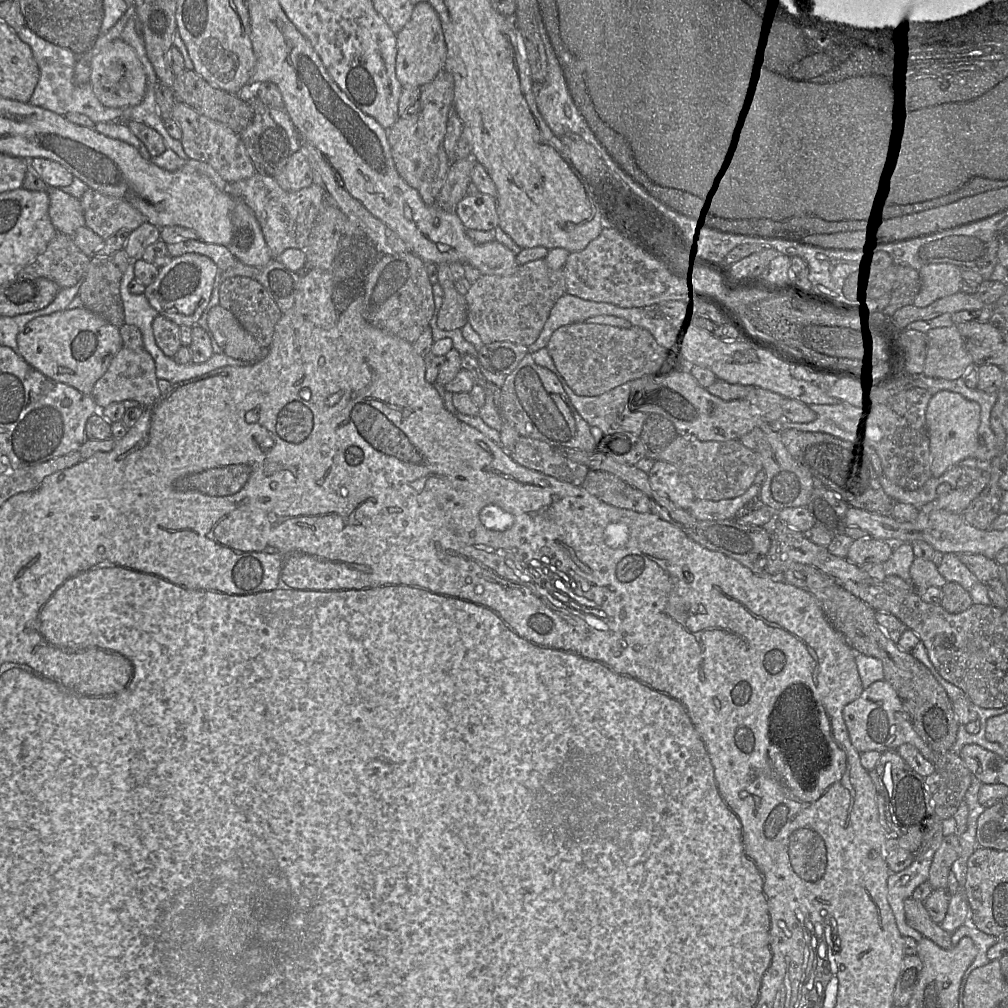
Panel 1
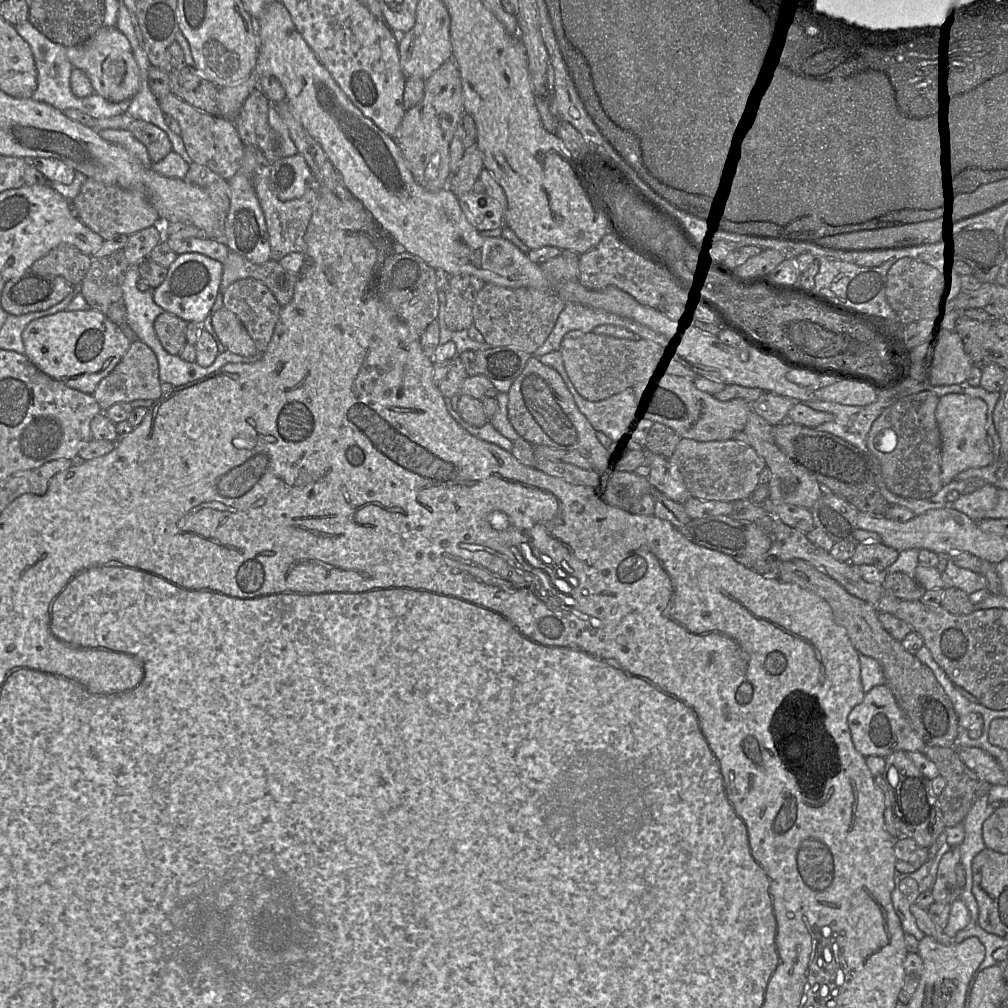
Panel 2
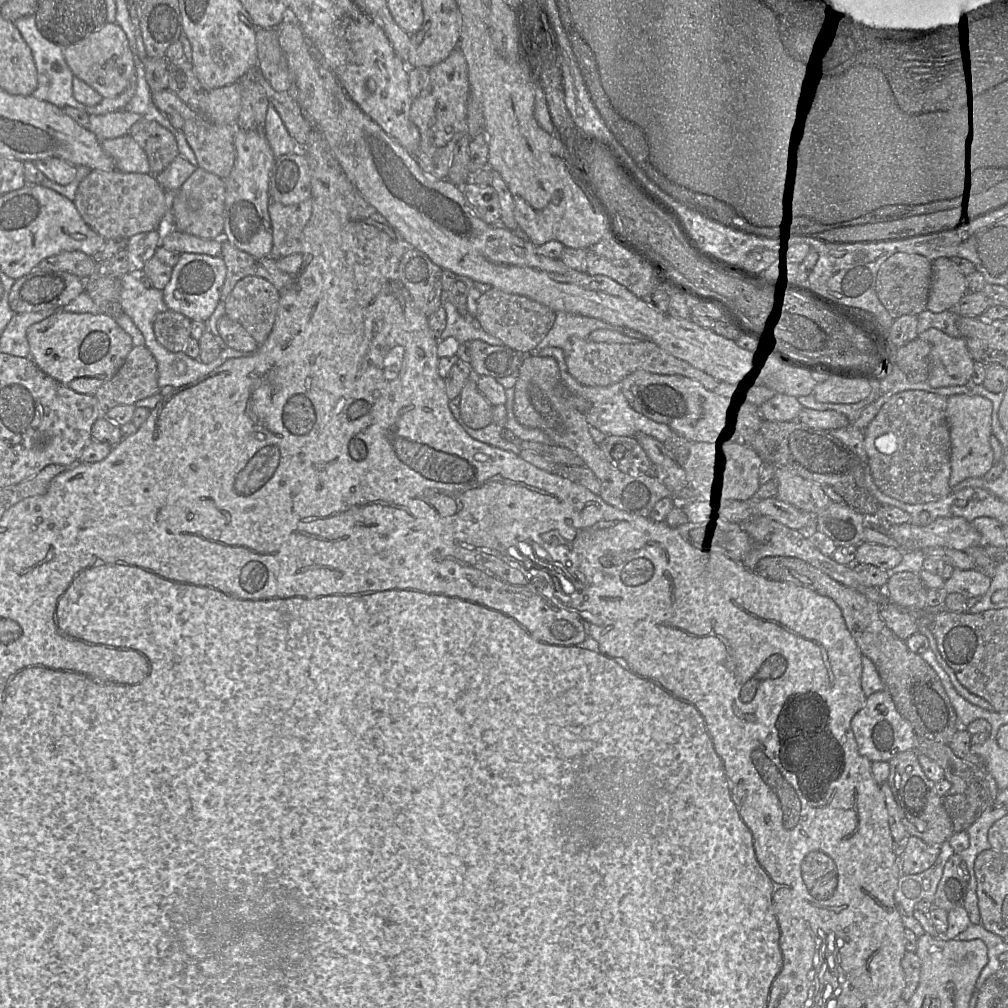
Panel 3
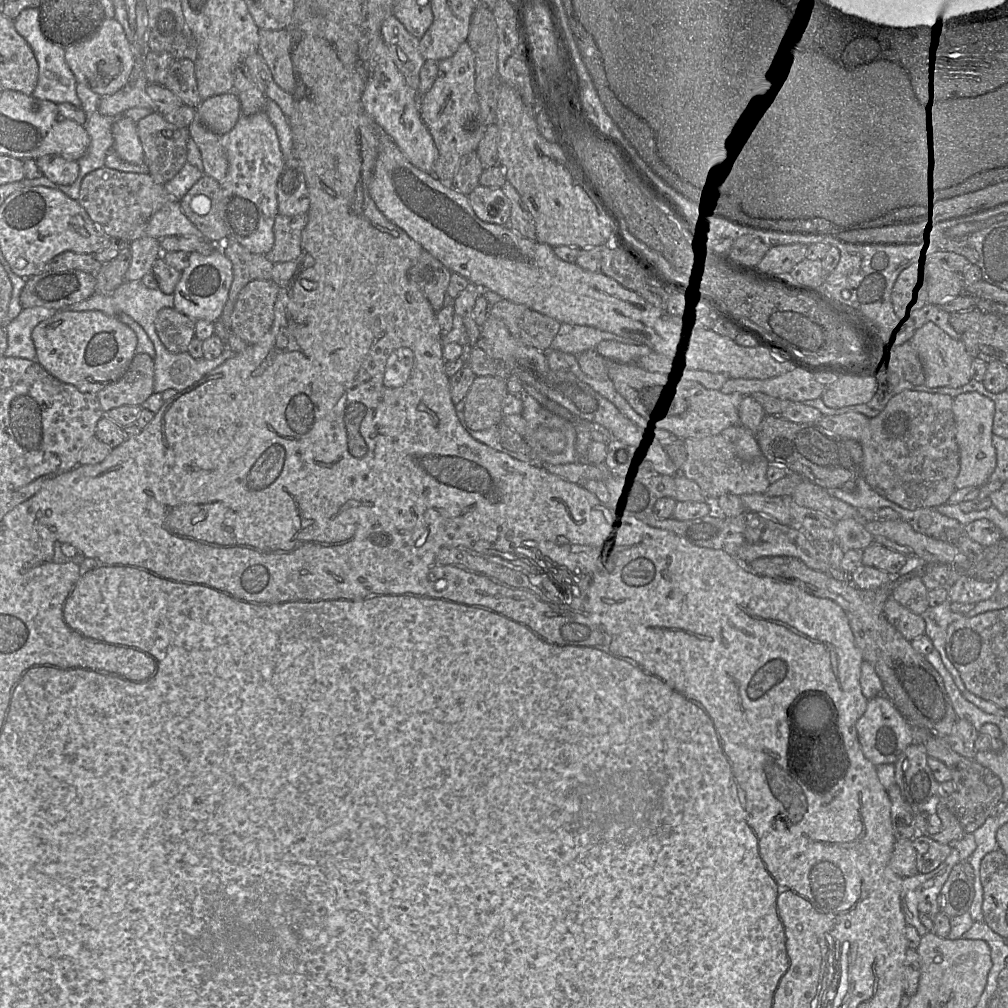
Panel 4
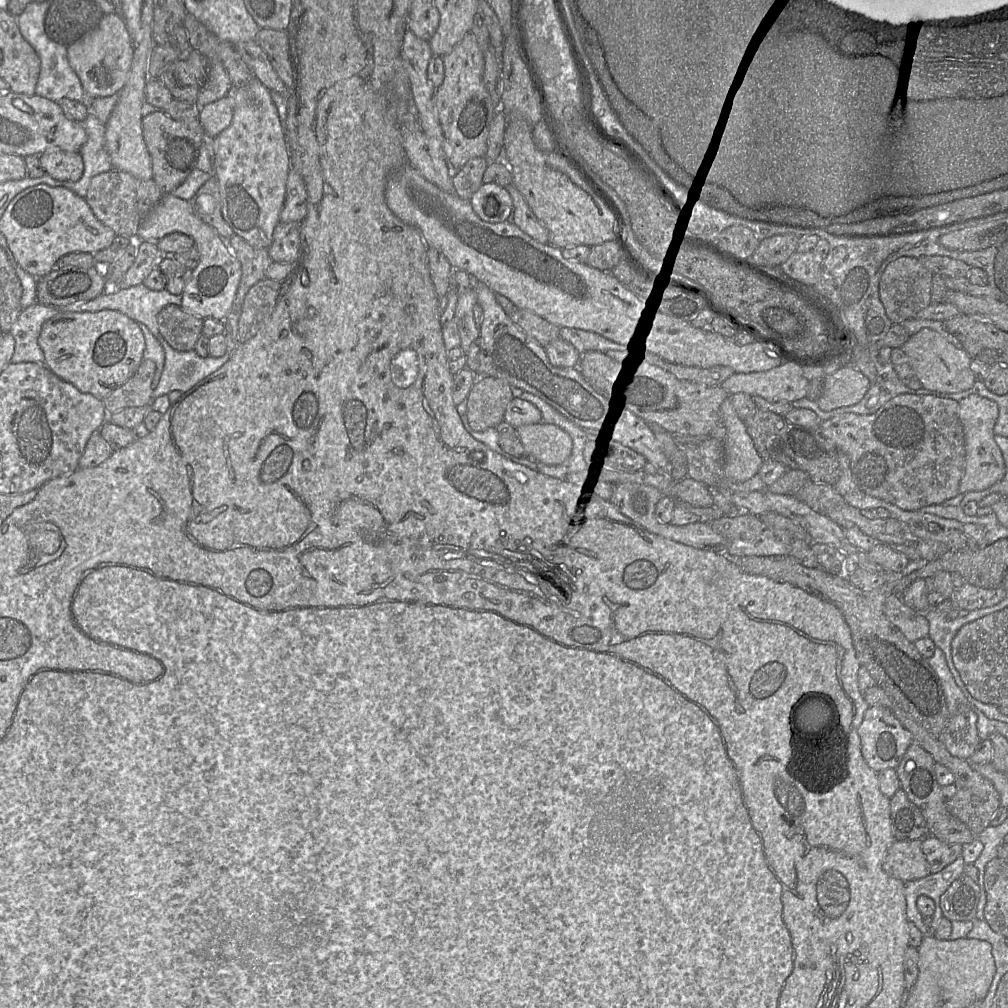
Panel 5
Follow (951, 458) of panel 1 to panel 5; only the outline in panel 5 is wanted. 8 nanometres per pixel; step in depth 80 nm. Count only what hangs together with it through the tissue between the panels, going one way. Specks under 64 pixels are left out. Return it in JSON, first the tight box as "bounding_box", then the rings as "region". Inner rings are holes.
{"bounding_box":[958,394,1005,493],"region":[[[971,394],[958,403],[965,441],[965,469],[959,484],[959,493],[982,491],[1001,481],[1005,476],[1005,462],[1000,448],[994,441],[993,431],[999,413],[998,405],[977,394]]]}

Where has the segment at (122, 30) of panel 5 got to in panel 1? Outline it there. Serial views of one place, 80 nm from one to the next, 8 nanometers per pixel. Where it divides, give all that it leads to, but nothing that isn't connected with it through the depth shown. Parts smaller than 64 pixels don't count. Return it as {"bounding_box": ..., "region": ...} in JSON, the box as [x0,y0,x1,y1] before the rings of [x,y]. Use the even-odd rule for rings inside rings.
{"bounding_box":[90,39,146,109],"region":[[[123,39],[113,40],[104,46],[90,62],[90,84],[102,105],[126,109],[143,100],[146,91],[146,73],[132,46]]]}

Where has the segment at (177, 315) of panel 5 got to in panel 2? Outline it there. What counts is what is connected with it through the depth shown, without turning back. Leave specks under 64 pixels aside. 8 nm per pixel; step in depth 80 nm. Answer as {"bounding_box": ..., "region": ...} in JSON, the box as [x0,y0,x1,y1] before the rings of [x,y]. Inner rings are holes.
{"bounding_box":[154,312,188,355],"region":[[[163,312],[155,319],[154,331],[169,354],[179,355],[186,345],[187,324],[188,322],[168,312]]]}

